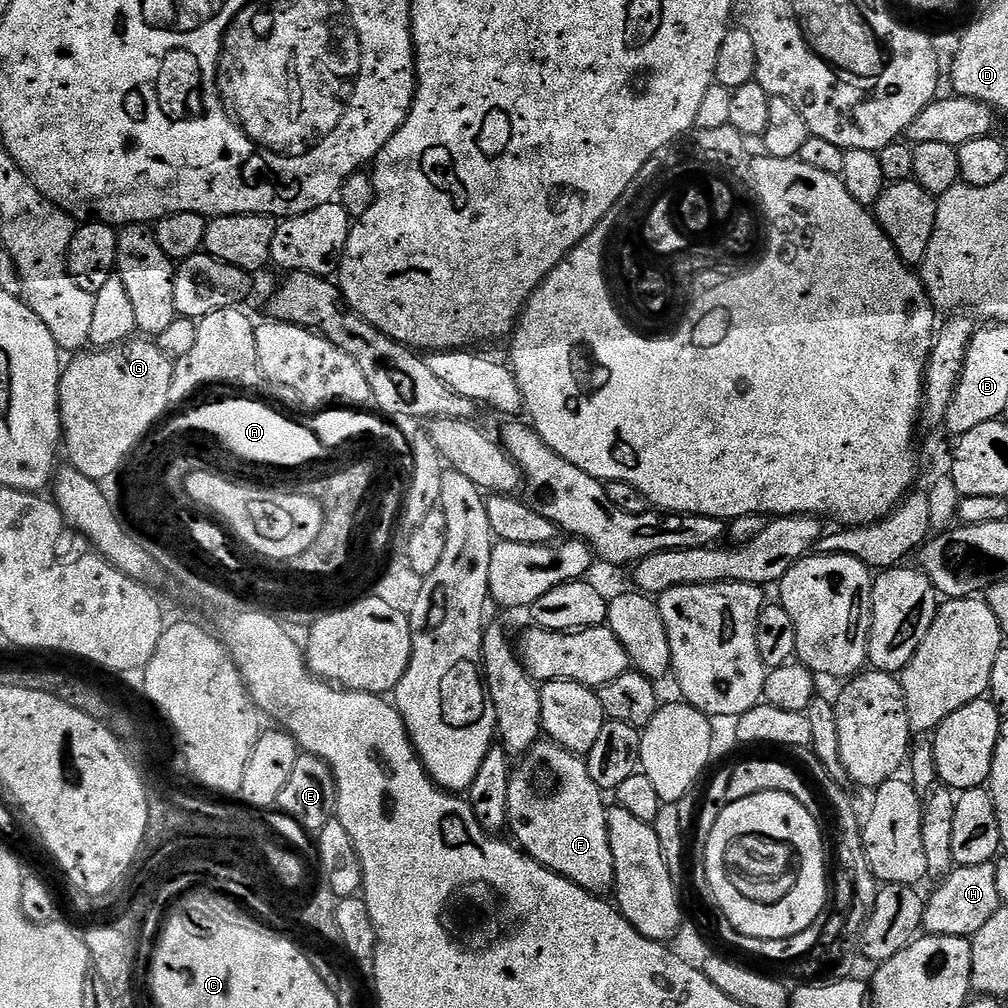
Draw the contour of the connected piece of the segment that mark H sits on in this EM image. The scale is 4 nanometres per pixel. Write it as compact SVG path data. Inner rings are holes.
M995 863L982 866L956 866L935 885L932 897L927 897L924 906L923 931L929 936L962 936L970 938L982 926L986 926L989 918L999 910L1001 901L998 898L994 870Z

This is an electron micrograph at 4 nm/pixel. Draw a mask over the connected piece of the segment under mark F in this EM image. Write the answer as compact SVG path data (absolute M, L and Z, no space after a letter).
M547 738L541 739L524 753L510 778L507 827L512 828L511 839L542 866L565 876L590 894L607 897L615 889L616 871L608 833L609 805L604 804L604 796L594 778L590 778L587 763L577 753L566 750L560 744L553 744Z

